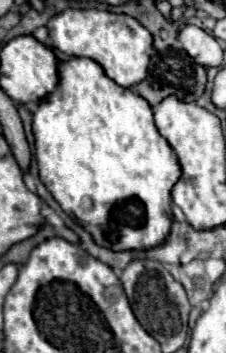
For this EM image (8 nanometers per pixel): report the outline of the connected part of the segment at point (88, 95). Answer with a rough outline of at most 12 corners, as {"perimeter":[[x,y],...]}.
{"perimeter":[[94,60],[38,104],[40,180],[98,246],[152,250],[182,176]]}

